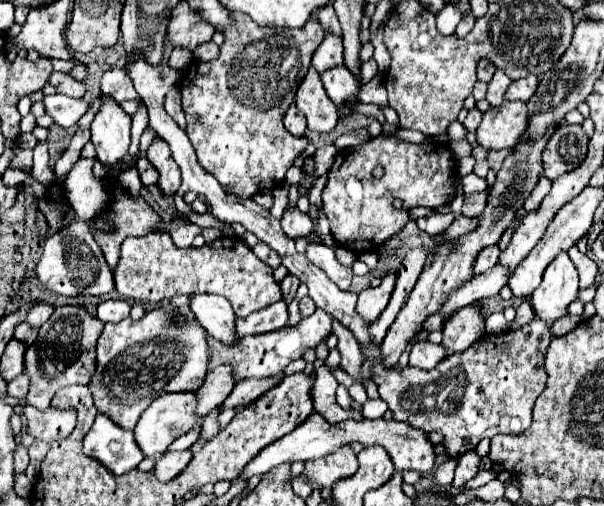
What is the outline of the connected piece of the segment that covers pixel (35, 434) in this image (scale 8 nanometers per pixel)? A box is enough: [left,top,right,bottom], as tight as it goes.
[24,404,76,442]

